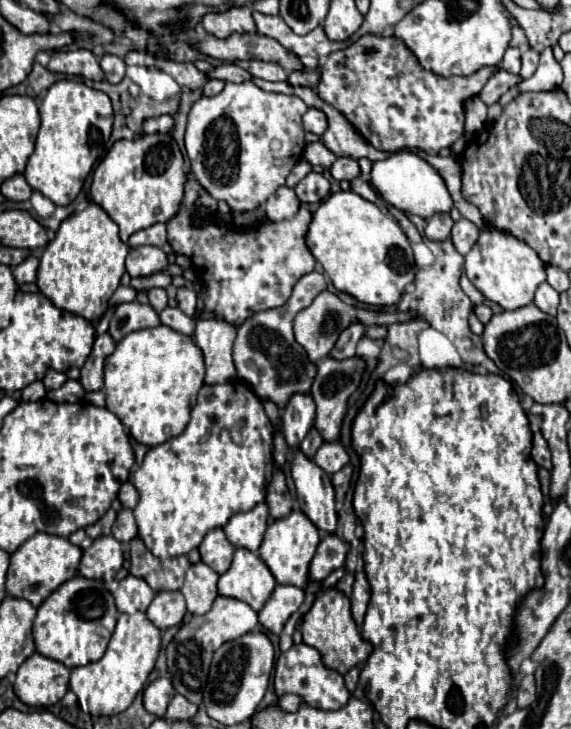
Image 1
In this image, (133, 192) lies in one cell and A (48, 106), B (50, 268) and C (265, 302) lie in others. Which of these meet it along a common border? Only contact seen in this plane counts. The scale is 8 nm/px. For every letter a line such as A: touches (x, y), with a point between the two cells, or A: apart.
A: touches (97, 162)
B: touches (110, 218)
C: touches (181, 201)

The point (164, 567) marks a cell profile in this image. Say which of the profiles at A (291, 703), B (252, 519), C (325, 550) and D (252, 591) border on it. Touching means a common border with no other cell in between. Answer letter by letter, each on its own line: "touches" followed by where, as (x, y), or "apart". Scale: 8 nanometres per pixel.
A: apart
B: apart
C: apart
D: apart

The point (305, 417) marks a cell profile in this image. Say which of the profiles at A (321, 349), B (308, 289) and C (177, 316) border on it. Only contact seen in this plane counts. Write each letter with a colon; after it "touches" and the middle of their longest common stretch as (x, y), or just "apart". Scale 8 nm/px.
A: apart
B: touches (292, 396)
C: apart

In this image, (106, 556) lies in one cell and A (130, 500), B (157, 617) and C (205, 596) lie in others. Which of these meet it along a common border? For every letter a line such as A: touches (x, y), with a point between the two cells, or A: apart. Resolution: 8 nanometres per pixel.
A: apart
B: apart
C: apart

